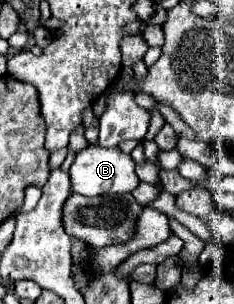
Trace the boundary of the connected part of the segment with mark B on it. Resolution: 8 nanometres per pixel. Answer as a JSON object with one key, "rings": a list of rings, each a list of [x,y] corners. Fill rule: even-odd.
{"rings":[[[87,146],[85,150],[81,150],[69,168],[69,178],[71,178],[71,190],[83,196],[131,192],[139,184],[133,158],[121,152],[119,148],[101,148],[101,146]]]}

